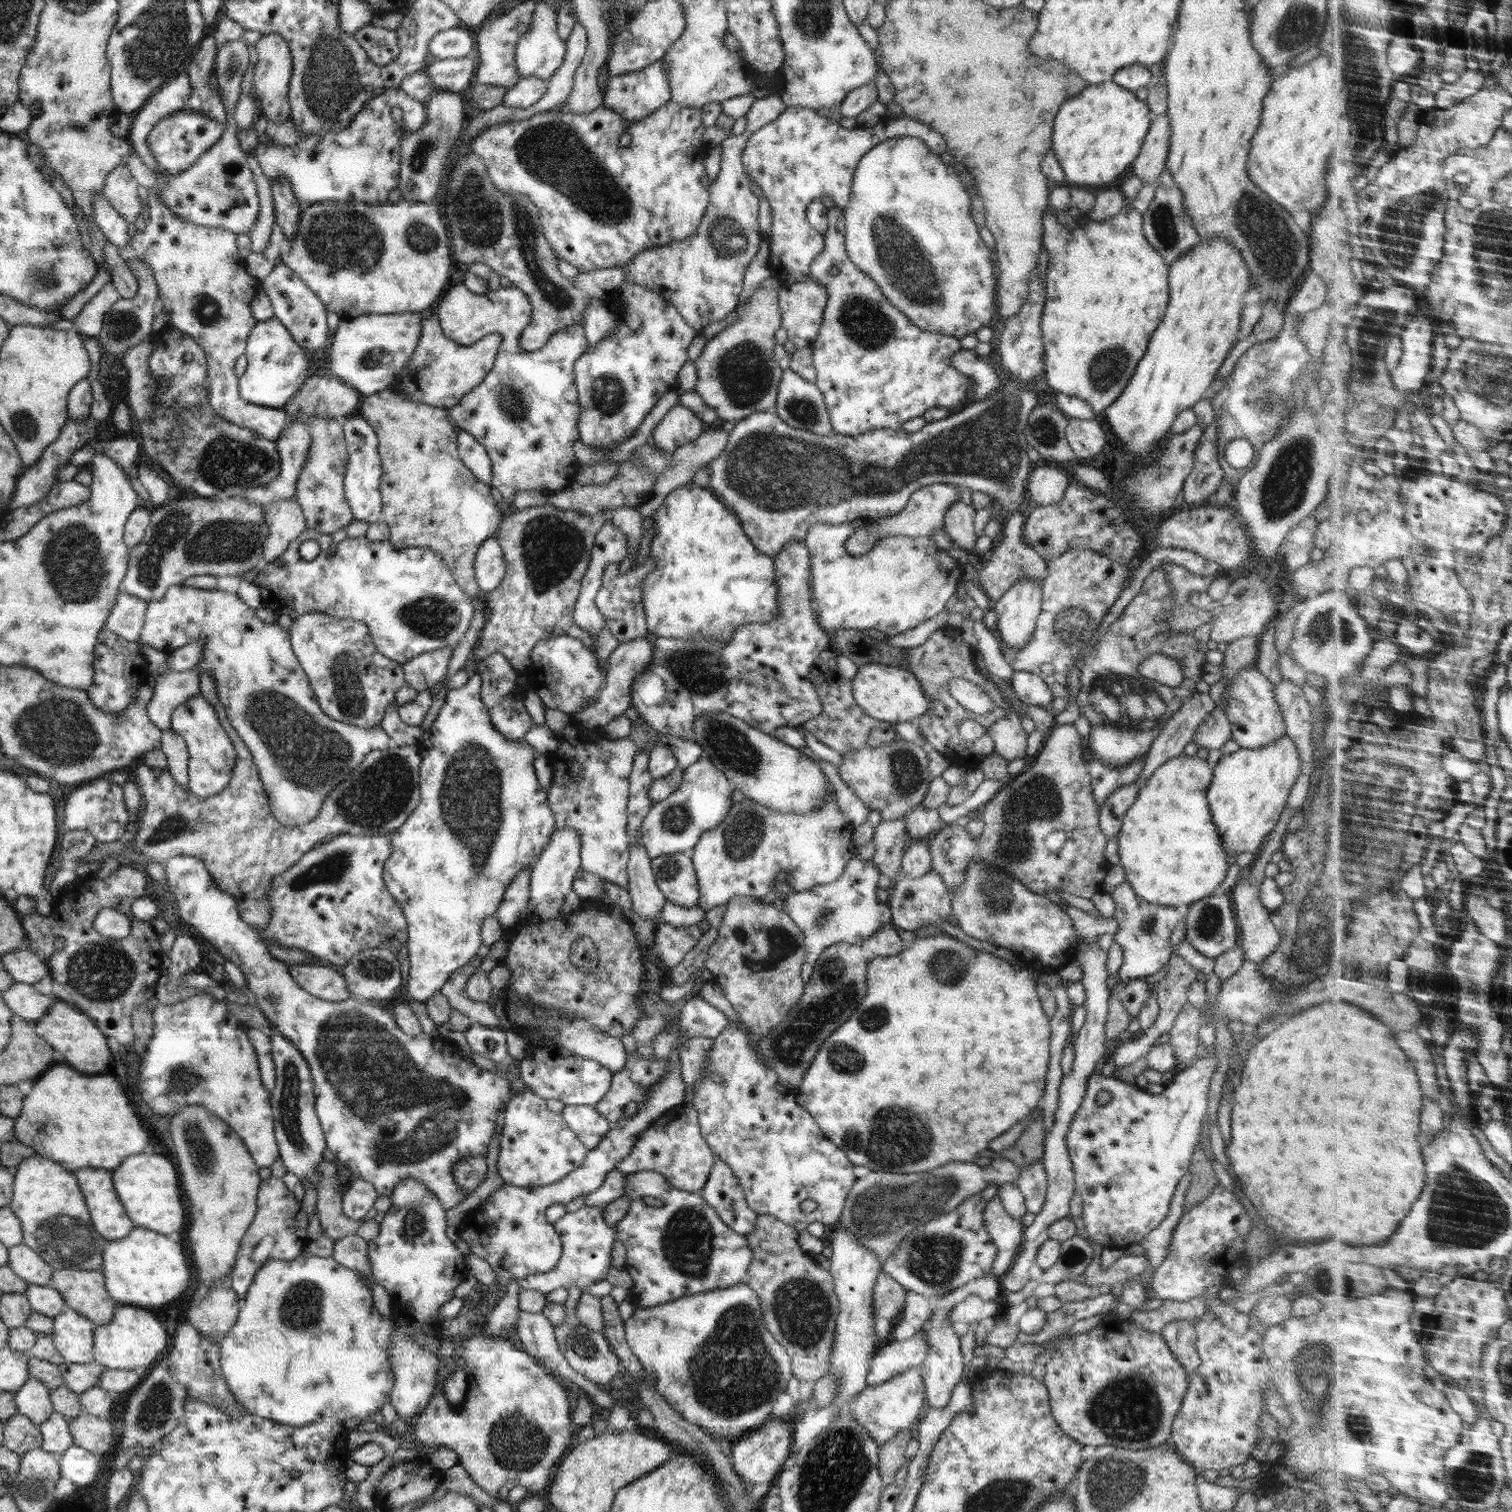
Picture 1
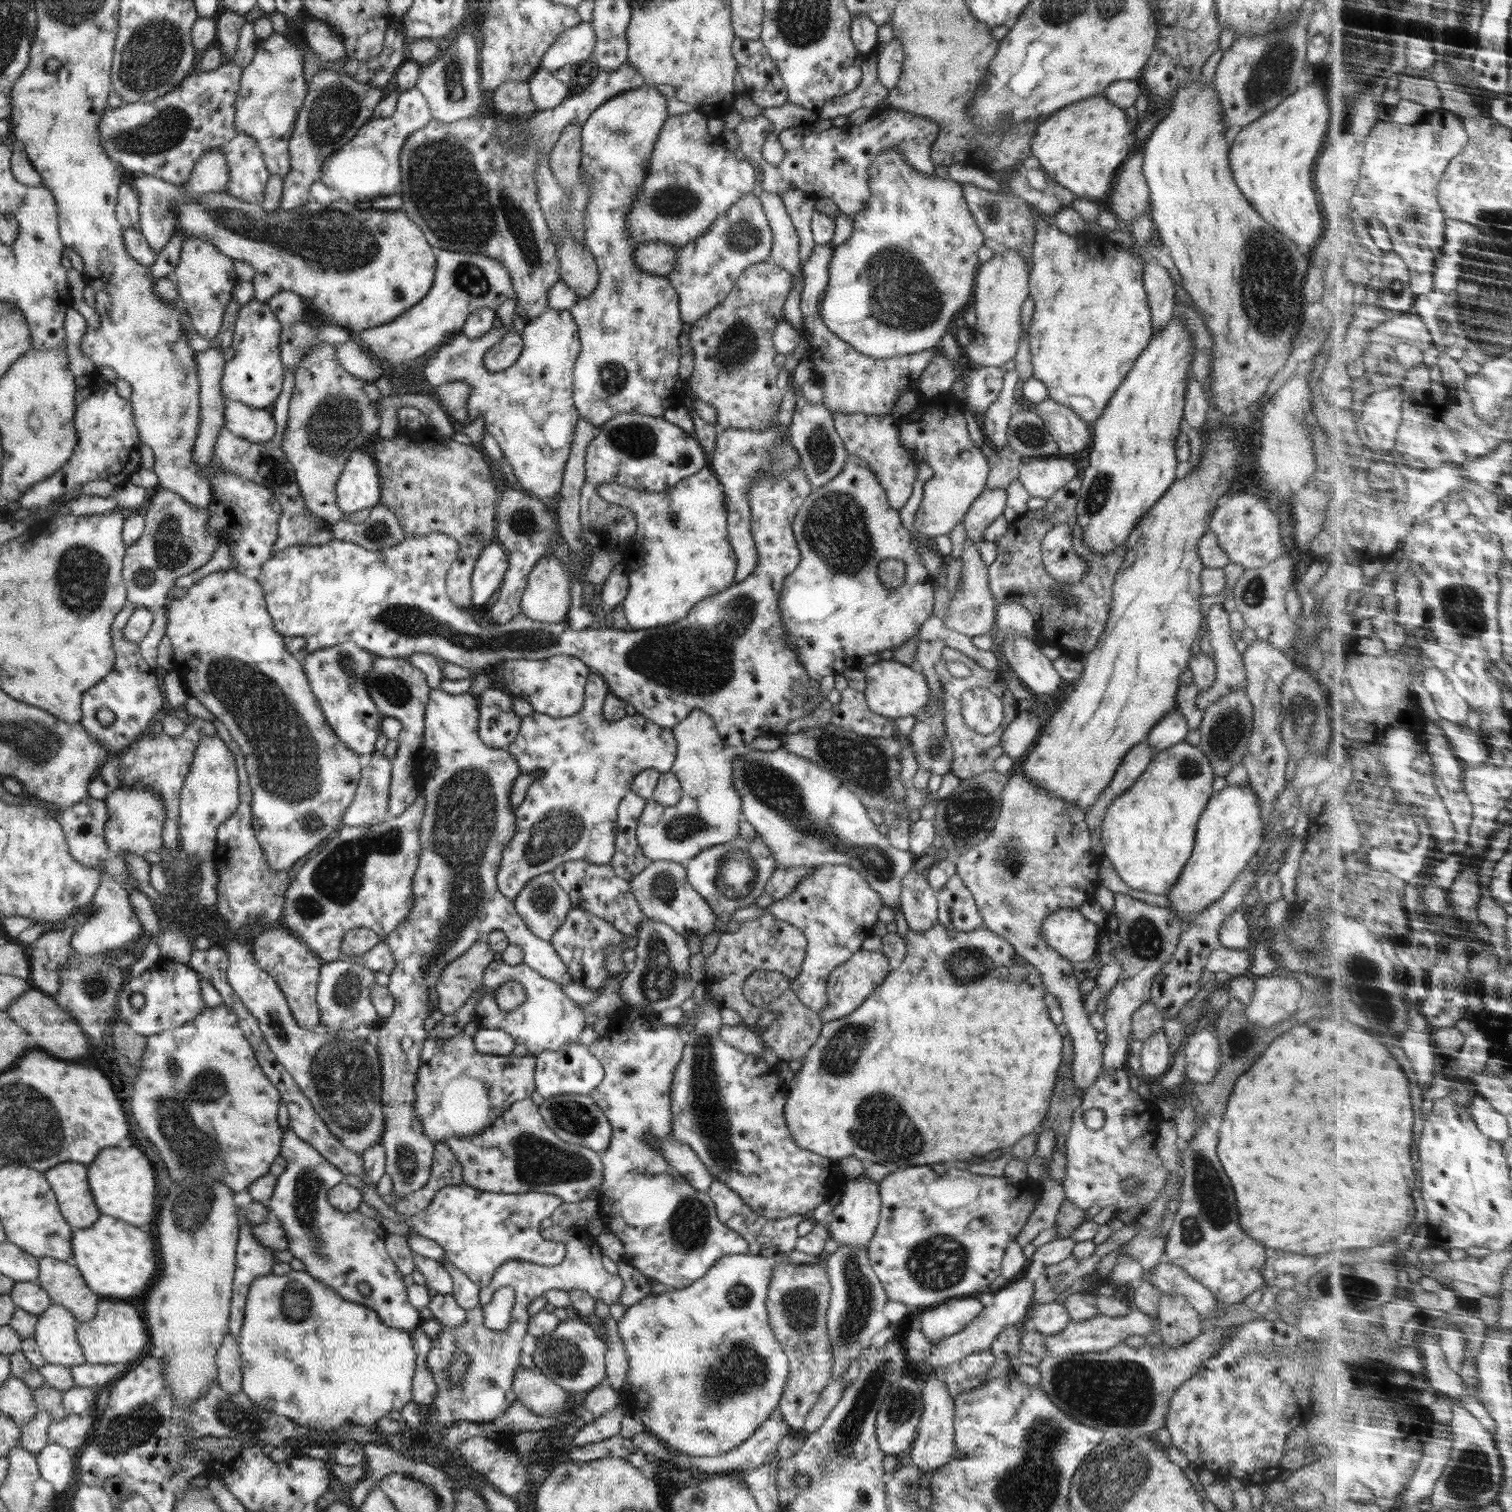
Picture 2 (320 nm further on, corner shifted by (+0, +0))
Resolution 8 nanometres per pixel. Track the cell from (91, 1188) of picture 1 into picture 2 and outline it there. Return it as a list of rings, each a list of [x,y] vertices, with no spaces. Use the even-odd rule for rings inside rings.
[[[62,1162],[44,1172],[62,1217],[72,1229],[90,1228],[102,1216],[88,1185],[88,1168],[76,1162]]]

